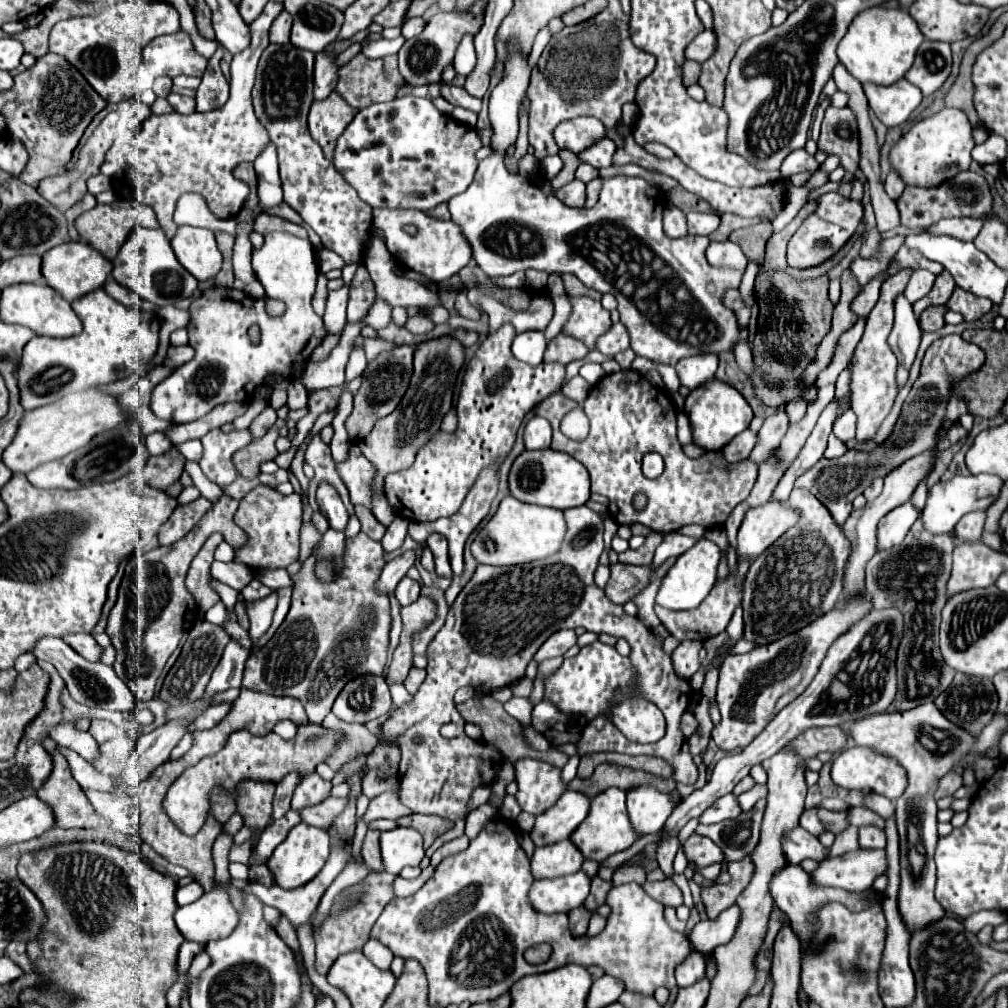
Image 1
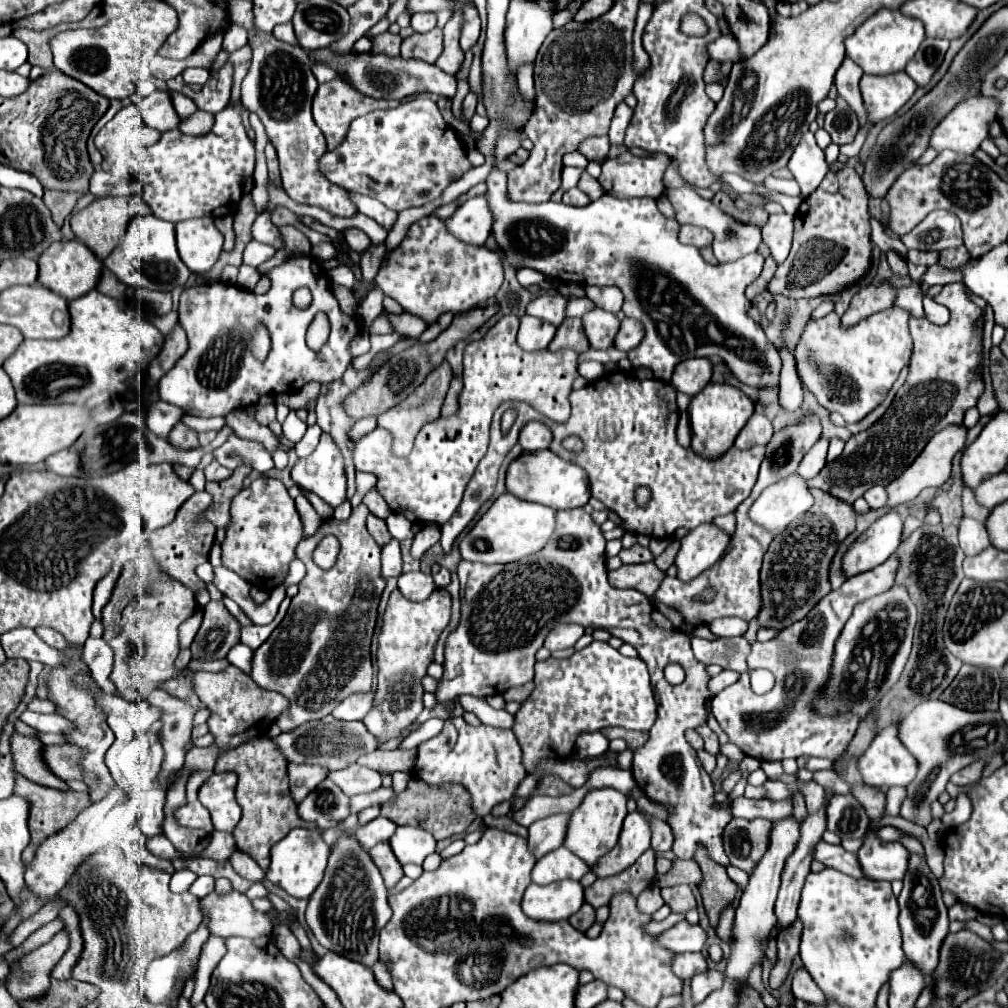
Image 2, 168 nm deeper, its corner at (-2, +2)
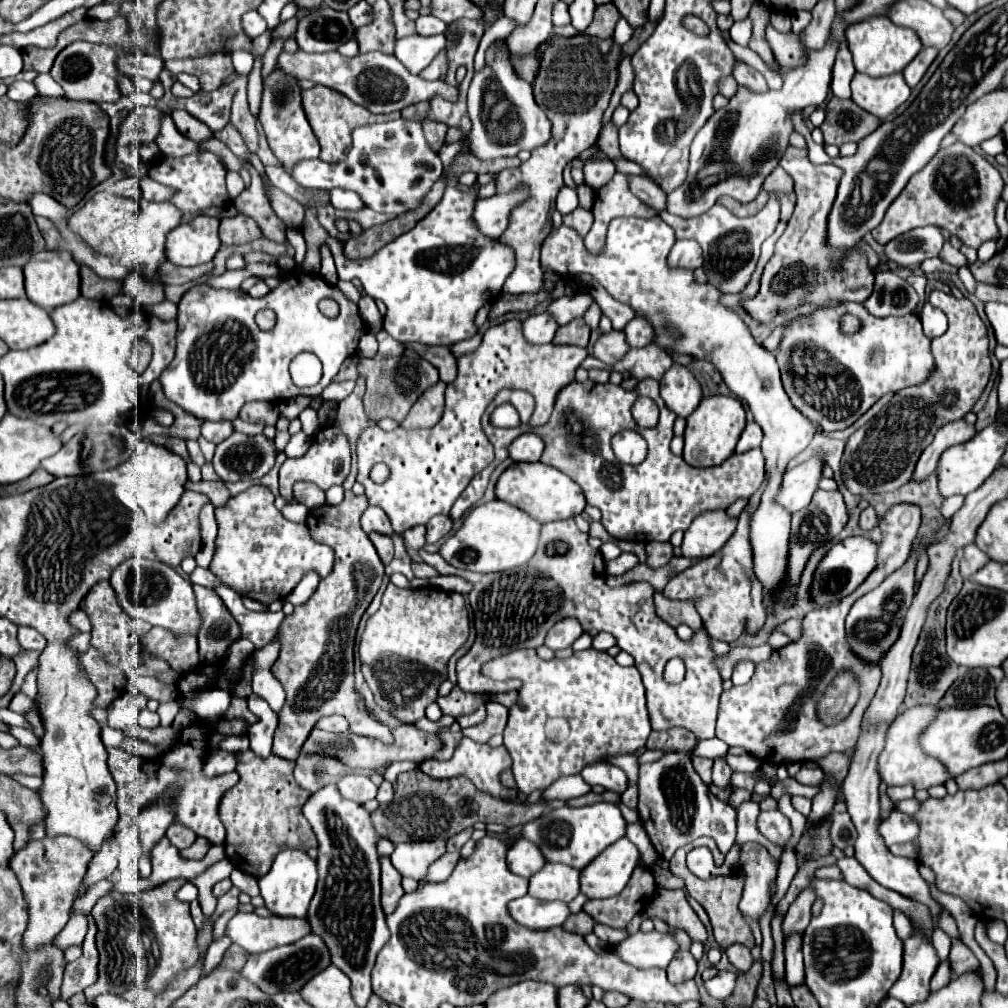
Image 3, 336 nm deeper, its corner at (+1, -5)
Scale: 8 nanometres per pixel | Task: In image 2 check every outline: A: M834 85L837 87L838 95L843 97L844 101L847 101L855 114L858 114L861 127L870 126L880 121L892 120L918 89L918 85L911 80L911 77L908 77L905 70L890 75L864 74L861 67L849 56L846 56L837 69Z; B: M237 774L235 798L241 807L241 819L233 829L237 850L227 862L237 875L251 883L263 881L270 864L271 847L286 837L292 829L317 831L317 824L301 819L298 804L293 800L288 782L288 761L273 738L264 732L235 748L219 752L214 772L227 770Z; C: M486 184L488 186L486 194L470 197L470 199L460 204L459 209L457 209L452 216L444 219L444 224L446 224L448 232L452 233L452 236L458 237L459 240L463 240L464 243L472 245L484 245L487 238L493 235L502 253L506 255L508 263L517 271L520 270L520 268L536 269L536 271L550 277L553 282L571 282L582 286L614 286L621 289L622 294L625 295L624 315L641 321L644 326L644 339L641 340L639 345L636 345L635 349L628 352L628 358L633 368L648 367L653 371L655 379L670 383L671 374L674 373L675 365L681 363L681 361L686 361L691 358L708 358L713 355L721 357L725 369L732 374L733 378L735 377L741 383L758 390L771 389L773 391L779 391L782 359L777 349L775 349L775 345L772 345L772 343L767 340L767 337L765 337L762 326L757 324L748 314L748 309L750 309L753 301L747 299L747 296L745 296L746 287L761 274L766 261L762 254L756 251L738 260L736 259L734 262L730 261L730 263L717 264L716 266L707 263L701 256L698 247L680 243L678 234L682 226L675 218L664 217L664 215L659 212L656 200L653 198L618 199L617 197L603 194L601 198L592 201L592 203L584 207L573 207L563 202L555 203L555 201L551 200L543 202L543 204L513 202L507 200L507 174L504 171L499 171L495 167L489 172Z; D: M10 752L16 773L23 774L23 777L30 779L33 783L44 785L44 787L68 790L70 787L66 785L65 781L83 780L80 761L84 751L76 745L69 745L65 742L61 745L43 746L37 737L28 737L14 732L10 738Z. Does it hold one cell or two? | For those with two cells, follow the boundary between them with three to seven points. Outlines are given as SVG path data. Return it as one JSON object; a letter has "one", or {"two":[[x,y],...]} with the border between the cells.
{"A":{"two":[[864,74],[859,79],[858,88],[865,111],[866,124]]},"B":{"two":[[237,850],[245,852],[265,872]]},"C":{"two":[[486,194],[487,204],[493,219],[491,221],[492,234]]},"D":{"two":[[43,746],[41,748],[42,761],[64,781]]}}

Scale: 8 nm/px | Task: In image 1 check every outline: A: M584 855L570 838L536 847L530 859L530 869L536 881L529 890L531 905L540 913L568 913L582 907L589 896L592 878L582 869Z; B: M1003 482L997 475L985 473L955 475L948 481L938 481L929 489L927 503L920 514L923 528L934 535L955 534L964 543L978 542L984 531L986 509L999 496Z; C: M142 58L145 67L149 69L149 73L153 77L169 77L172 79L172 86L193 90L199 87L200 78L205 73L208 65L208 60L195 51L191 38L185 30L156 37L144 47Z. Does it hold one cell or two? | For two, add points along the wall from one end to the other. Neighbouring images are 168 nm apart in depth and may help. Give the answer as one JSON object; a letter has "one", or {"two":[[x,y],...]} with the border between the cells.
{"A":{"two":[[581,868],[568,874],[551,878],[538,878],[536,880]]},"B":{"two":[[985,510],[973,509],[969,511],[954,526],[954,533]]},"C":{"two":[[200,77],[178,74],[172,80]]}}

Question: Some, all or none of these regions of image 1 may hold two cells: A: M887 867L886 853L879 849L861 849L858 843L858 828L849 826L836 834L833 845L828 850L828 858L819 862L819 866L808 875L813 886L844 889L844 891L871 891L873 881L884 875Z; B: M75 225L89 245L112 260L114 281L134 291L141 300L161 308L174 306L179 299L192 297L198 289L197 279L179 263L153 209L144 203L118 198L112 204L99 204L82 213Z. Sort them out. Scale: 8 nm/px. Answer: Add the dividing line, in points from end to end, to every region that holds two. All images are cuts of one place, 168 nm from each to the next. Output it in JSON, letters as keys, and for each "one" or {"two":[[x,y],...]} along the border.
{"A":{"two":[[860,848],[844,853],[828,858]]},"B":{"two":[[160,228],[136,226],[128,234],[123,245],[112,260]]}}

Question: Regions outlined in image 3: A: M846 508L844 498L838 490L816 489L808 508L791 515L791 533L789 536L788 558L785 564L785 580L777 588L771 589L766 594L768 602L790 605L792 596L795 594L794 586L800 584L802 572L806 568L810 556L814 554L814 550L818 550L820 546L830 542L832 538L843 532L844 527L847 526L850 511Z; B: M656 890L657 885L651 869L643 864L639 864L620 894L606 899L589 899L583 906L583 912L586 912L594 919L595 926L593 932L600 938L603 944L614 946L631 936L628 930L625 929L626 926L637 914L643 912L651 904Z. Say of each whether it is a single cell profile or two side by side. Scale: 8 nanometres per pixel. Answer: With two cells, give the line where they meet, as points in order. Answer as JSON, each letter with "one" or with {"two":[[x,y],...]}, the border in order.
{"A":"one","B":{"two":[[595,923],[599,922],[607,926],[624,929]]}}

